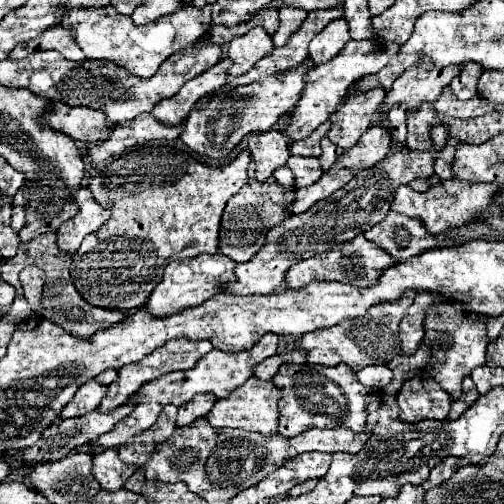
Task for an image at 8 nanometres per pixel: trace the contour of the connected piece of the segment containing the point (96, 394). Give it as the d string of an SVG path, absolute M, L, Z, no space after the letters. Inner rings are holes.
M87 380L83 384L83 388L79 388L79 392L75 392L71 404L67 404L67 408L63 408L61 418L77 418L77 416L83 416L85 412L95 410L101 404L105 392L107 392L107 386L101 386L95 380Z

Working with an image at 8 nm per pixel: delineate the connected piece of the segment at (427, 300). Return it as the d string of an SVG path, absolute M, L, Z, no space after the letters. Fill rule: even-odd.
M419 292L413 304L407 308L401 324L399 324L399 340L403 354L415 354L423 340L423 318L425 310L435 304L435 296L429 292Z

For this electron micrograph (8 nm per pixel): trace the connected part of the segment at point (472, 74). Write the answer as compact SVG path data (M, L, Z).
M465 64L463 72L451 82L451 90L459 100L469 100L477 94L477 80L485 68L479 68L479 64Z

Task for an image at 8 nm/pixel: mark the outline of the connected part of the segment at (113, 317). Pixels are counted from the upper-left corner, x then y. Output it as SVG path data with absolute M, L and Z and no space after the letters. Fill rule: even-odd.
M41 234L39 238L33 238L27 244L21 244L15 258L9 258L1 264L1 278L5 282L11 282L13 288L17 290L17 298L13 300L11 308L5 308L5 316L9 316L11 320L19 322L25 320L27 316L31 316L33 308L31 304L25 300L23 296L23 288L19 284L19 272L29 266L35 264L37 268L41 268L45 272L45 286L43 286L43 296L41 296L41 304L37 306L37 312L41 314L41 318L51 320L53 324L59 324L63 330L71 332L71 336L79 336L81 340L89 340L95 332L101 332L103 328L111 328L111 324L119 324L119 320L125 320L127 314L125 312L117 312L117 310L105 310L105 308L95 308L91 304L87 304L81 294L73 288L71 276L69 276L69 266L71 266L71 254L61 252L55 246L55 234Z

